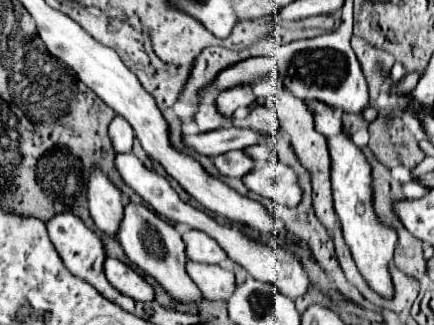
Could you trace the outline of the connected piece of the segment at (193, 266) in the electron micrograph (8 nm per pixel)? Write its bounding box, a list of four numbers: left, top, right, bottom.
[186,262,236,302]

